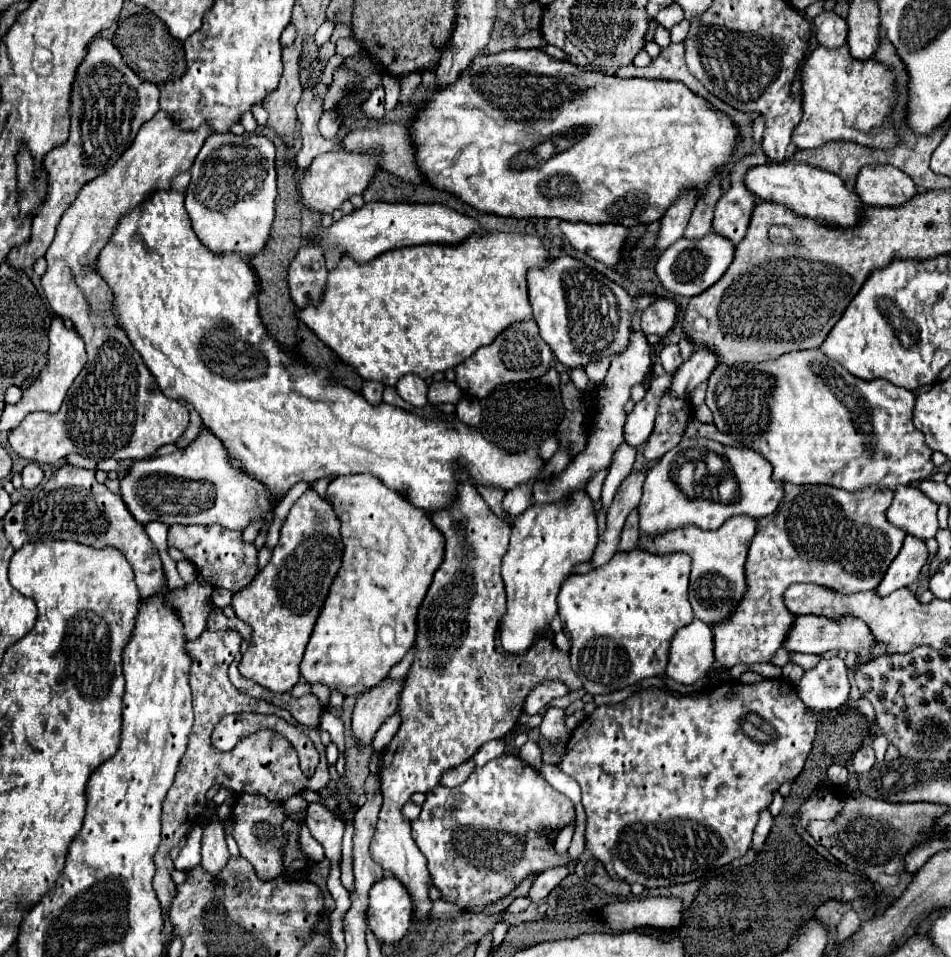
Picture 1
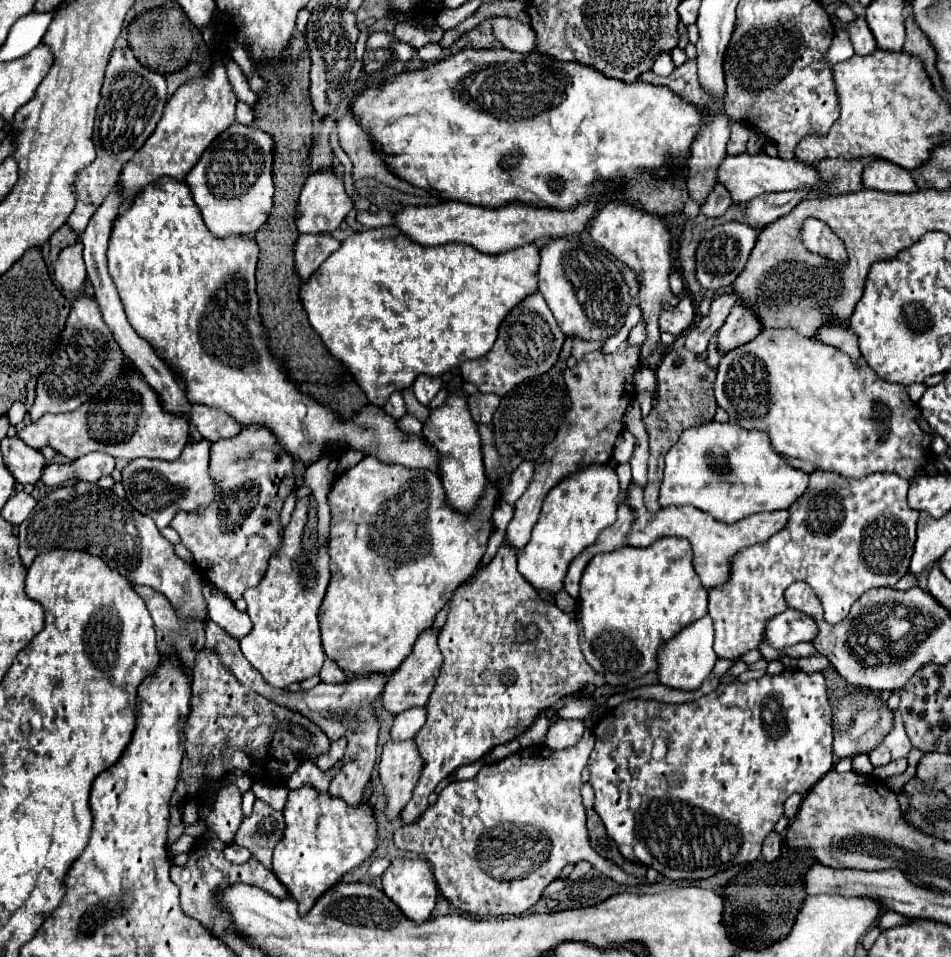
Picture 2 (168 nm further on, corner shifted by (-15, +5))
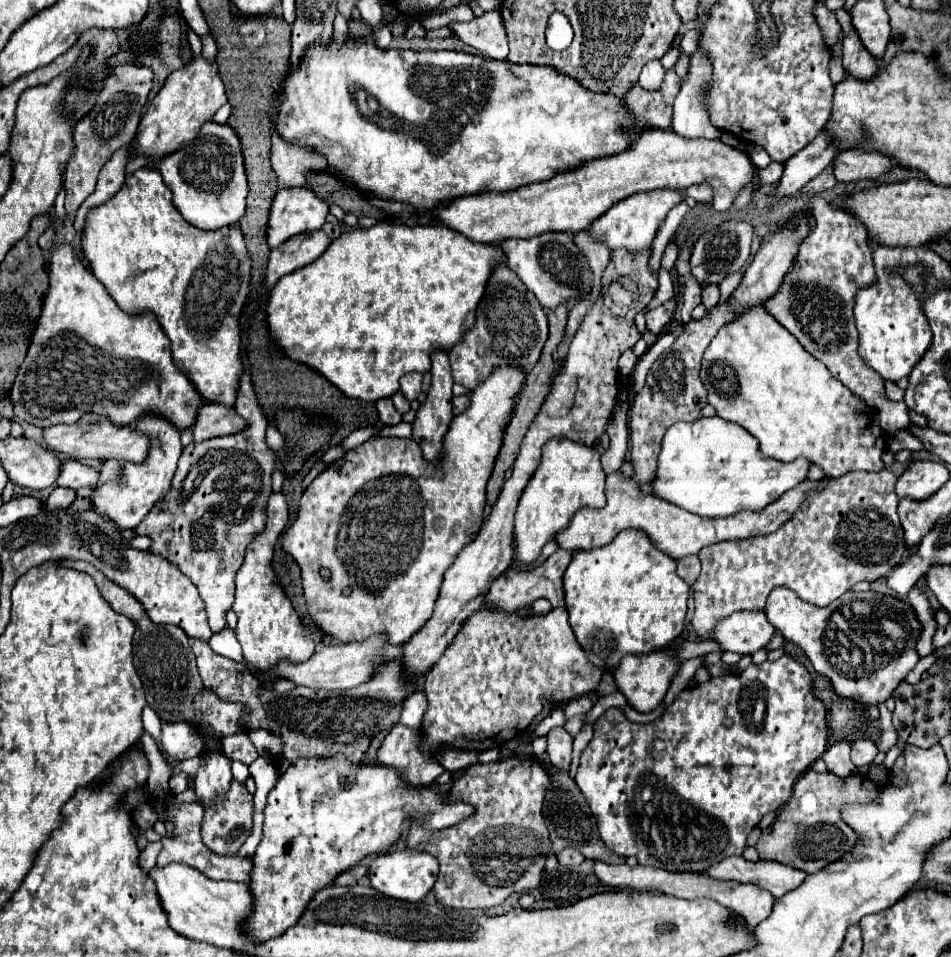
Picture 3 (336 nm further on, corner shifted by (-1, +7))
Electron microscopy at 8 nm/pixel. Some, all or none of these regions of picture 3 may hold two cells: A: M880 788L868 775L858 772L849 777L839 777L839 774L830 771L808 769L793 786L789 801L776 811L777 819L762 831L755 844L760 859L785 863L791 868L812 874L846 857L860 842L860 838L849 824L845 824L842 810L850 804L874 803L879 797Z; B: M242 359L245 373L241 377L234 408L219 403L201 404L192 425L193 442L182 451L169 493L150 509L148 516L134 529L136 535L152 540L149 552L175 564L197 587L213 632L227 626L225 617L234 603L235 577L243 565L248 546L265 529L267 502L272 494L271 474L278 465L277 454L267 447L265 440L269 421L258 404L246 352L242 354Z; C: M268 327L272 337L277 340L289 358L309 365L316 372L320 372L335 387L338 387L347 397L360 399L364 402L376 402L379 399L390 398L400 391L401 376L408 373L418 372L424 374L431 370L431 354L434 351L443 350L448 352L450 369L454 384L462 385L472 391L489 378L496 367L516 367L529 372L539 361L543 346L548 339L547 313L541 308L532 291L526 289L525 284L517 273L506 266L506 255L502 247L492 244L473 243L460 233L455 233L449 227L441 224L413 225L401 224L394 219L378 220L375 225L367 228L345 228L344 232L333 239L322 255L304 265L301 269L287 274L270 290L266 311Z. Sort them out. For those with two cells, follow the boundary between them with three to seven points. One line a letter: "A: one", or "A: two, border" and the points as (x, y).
A: one
B: two, border (234, 407), (235, 411), (246, 423), (241, 430), (192, 443)
C: two, border (505, 265), (498, 264), (490, 272), (484, 292), (476, 306), (472, 327), (448, 351)

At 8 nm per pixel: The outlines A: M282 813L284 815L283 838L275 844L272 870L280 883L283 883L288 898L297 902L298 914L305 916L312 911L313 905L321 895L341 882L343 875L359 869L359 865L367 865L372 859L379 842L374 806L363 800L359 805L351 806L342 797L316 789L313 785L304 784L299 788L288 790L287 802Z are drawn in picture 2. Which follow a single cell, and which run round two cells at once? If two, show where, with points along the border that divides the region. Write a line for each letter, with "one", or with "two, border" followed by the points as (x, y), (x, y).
A: one

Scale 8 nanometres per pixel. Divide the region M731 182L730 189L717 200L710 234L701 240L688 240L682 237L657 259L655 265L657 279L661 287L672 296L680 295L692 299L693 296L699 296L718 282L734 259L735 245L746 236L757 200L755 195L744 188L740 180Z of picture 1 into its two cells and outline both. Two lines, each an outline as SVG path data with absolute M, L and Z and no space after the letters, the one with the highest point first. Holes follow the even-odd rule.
M740 180L731 182L730 189L717 200L711 231L737 245L746 236L757 200Z
M710 231L710 234L701 240L688 240L682 237L657 259L655 265L657 279L661 287L672 296L680 295L692 299L693 296L699 296L720 280L734 259L734 251L735 245L714 231Z

